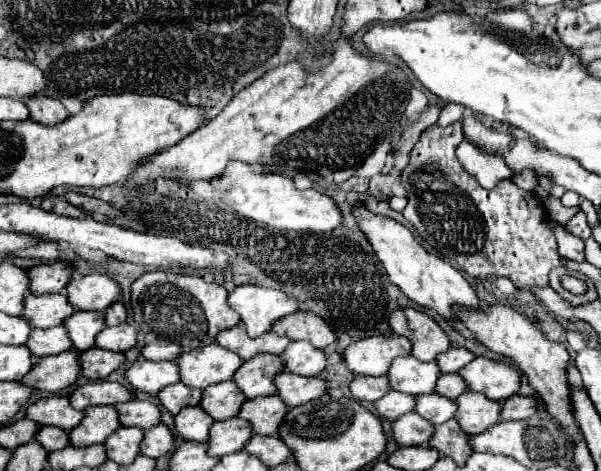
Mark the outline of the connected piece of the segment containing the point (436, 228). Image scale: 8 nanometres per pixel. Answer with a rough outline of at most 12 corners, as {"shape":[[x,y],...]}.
{"shape":[[430,126],[400,174],[404,218],[476,280],[548,286],[560,266],[534,192],[484,190]]}

